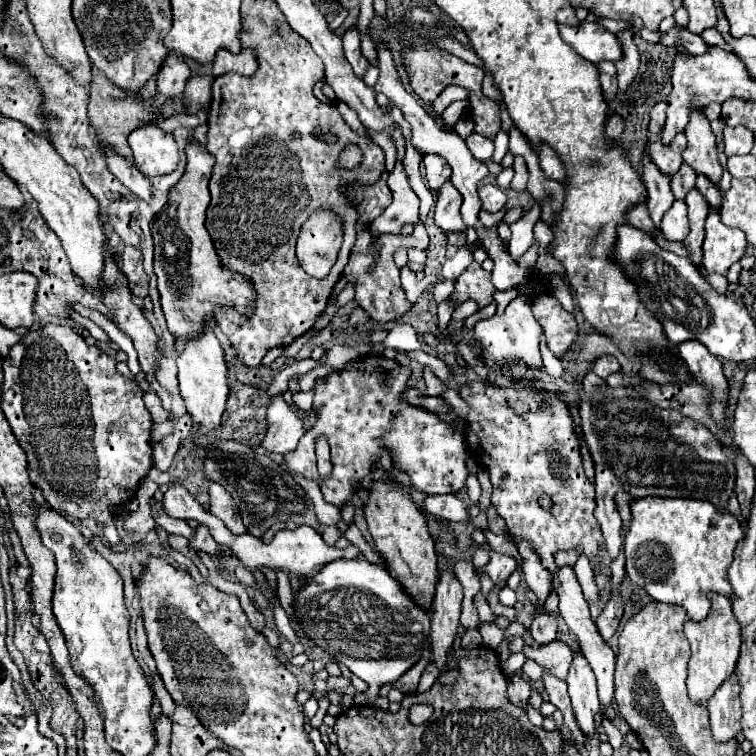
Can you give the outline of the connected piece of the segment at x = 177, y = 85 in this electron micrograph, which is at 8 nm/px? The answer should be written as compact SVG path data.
M168 56L166 58L166 64L162 64L160 72L158 72L158 92L162 96L166 96L168 100L174 100L174 98L180 98L182 92L184 92L184 84L190 76L190 68L178 60L176 56Z

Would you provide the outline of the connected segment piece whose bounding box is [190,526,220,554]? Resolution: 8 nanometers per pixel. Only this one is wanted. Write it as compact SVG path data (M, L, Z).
M198 526L198 528L196 528L196 538L190 542L190 546L192 546L194 550L204 550L204 552L210 552L210 554L214 554L214 552L220 550L218 544L212 540L210 530L208 530L206 526Z

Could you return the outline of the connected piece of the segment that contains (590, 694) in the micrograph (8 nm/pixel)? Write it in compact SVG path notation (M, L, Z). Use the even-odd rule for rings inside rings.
M574 652L574 660L570 666L566 684L568 684L568 694L572 698L576 720L582 732L588 738L592 738L594 736L594 716L600 710L600 702L598 702L594 672L586 664L582 652Z

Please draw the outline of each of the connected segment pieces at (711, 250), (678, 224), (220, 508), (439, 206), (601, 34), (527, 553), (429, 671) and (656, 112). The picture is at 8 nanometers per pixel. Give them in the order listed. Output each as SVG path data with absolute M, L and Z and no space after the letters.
M710 212L706 218L706 240L704 240L704 266L708 272L726 274L728 268L744 256L748 242L744 232L722 224L718 212Z
M676 200L672 208L664 214L660 230L668 240L678 240L682 242L688 236L688 212L686 212L686 202Z
M210 482L208 494L210 494L210 514L220 518L232 534L244 534L246 526L242 524L240 512L232 496L220 484L214 484L214 482Z
M448 180L440 188L438 202L434 206L434 222L436 222L436 226L440 226L444 232L466 230L466 224L462 224L460 206L462 206L462 194L456 192L454 184Z
M582 20L578 26L564 26L562 38L586 60L598 64L602 60L616 62L622 58L616 34L608 32L598 22Z
M514 540L518 554L522 556L522 570L524 570L524 580L528 582L530 590L540 598L546 600L548 592L550 592L550 572L546 572L546 568L542 568L538 554L534 552L534 548L530 548L530 544L522 544L522 540Z
M429 662L427 667L422 673L422 676L420 678L419 684L418 684L418 693L425 692L429 690L432 685L436 682L438 676L443 672L444 670L440 670L434 662Z
M660 102L650 112L650 126L648 126L648 130L650 130L652 136L660 134L662 126L664 126L664 120L666 120L666 102Z

